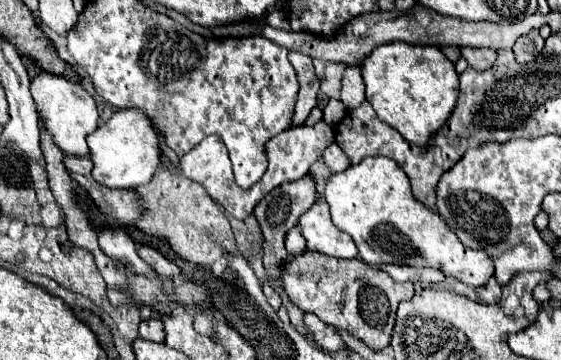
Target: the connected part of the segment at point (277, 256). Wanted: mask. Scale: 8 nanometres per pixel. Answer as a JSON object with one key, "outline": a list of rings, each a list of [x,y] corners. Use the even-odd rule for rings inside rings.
{"outline":[[[306,174],[304,178],[296,180],[296,182],[288,182],[288,184],[280,184],[278,188],[274,188],[272,192],[268,192],[268,196],[264,196],[258,206],[254,208],[254,216],[258,218],[258,224],[262,228],[262,234],[264,234],[264,268],[266,268],[266,282],[262,284],[264,288],[264,294],[270,302],[272,308],[280,308],[282,300],[280,300],[280,294],[276,292],[276,288],[272,286],[272,282],[278,282],[278,278],[282,276],[282,264],[288,260],[288,252],[284,248],[284,234],[298,222],[298,218],[314,204],[314,198],[316,198],[316,182],[314,182],[314,176],[312,174]]]}

